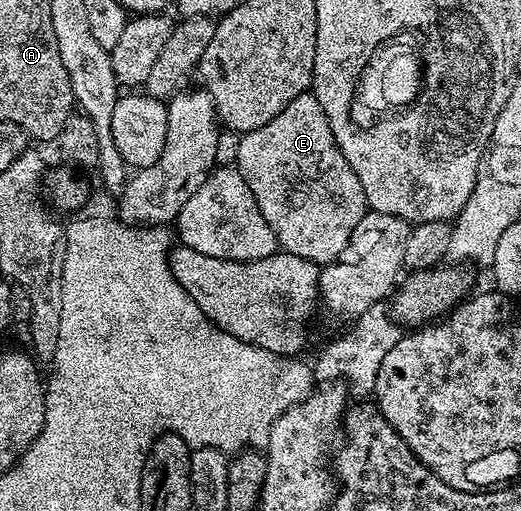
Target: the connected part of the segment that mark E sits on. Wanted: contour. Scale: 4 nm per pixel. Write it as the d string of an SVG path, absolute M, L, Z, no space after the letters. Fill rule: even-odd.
M309 91L292 98L268 126L242 136L236 167L248 182L264 222L272 226L279 249L316 265L330 264L340 255L356 222L368 211L364 186L348 166L328 126L324 106Z

